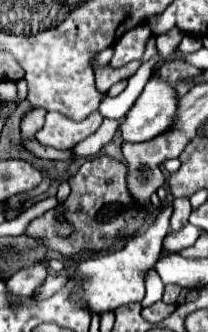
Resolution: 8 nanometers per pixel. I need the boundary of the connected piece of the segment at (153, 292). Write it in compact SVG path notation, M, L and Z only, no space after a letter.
M149 276L149 280L147 280L147 294L145 294L145 298L143 298L143 306L149 306L149 304L155 304L157 300L161 300L161 296L163 296L163 284L161 284L161 280L157 278L157 276Z

